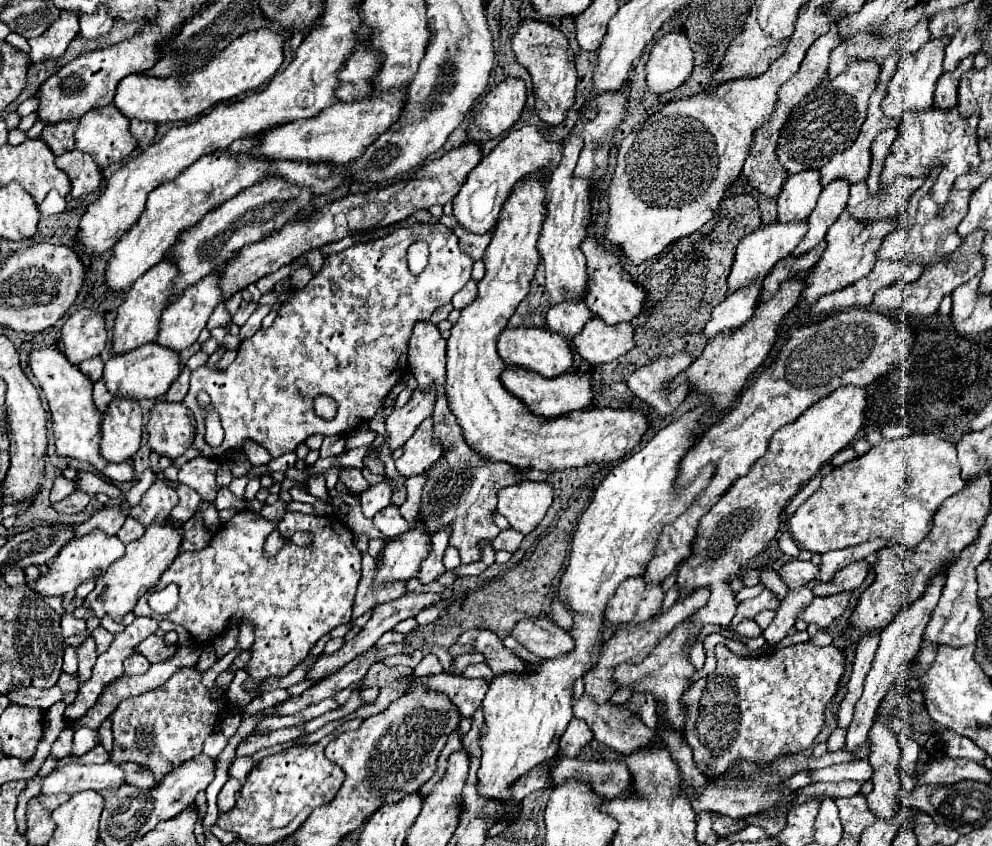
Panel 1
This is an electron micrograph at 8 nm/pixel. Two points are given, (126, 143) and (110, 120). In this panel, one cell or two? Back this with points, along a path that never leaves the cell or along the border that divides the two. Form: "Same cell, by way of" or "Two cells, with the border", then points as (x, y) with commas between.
Same cell, by way of (116, 132)

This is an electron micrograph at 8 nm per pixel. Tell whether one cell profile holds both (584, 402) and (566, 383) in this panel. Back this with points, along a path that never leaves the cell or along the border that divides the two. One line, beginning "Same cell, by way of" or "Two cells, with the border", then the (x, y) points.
Same cell, by way of (572, 396)

